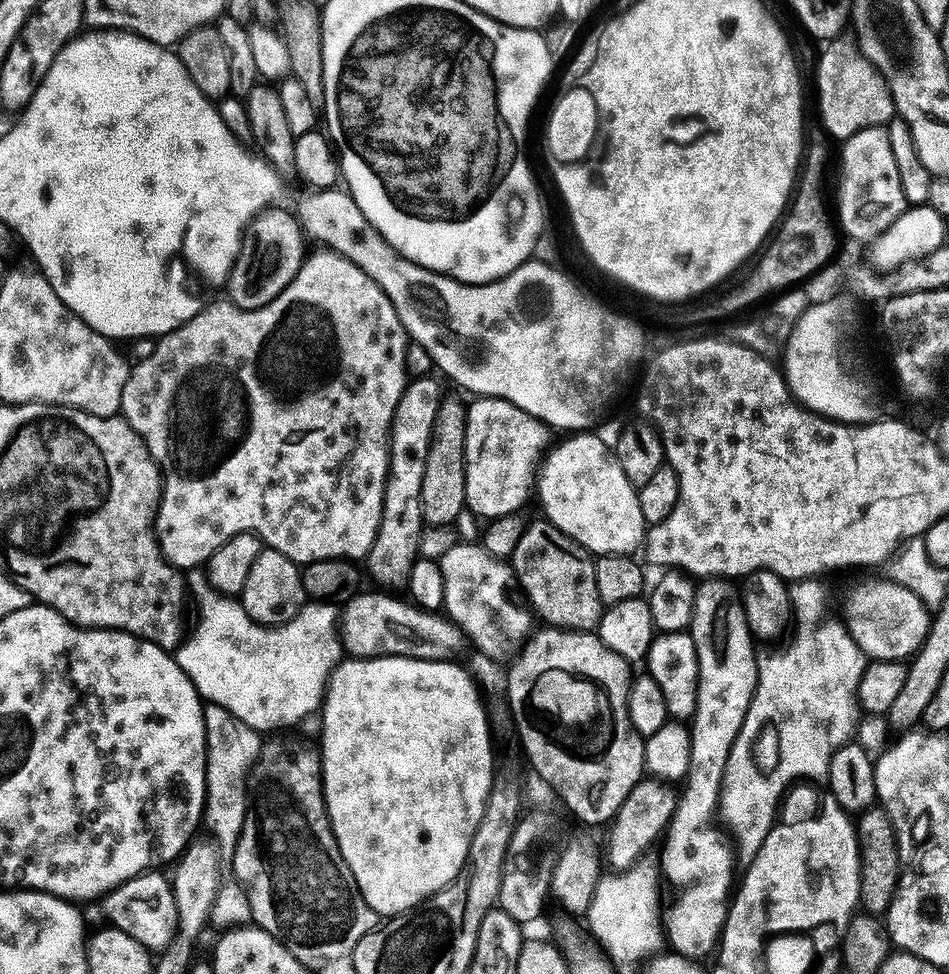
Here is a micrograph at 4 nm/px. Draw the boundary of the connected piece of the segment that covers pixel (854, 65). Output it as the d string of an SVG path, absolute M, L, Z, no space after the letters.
M837 38L831 42L825 43L823 48L824 53L821 54L820 61L816 64L816 100L820 103L820 120L824 123L825 130L828 131L830 135L837 136L837 141L842 142L863 128L879 128L887 125L888 121L896 116L896 107L892 102L892 92L888 89L888 83L885 80L885 77L883 75L880 77L879 74L876 73L875 70L872 69L871 66L868 65L858 53L856 53L855 46L852 44L847 44L847 42L844 41L844 38Z

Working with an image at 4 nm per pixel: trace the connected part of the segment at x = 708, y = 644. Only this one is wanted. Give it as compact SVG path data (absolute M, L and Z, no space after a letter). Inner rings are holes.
M708 578L695 589L695 600L693 602L692 621L690 625L690 635L694 646L696 647L696 661L698 662L698 670L700 671L700 678L696 686L696 713L690 718L690 743L688 745L688 775L682 781L682 787L679 789L678 799L676 802L676 809L672 815L671 820L668 821L668 827L662 836L662 845L664 849L660 852L660 868L664 871L664 876L676 888L684 888L676 896L676 901L669 906L668 909L662 912L662 929L663 935L666 937L667 943L670 945L671 951L678 953L679 956L686 956L689 958L704 958L711 948L717 947L720 933L724 930L724 919L728 916L728 905L730 903L730 893L734 888L734 880L732 884L732 858L734 859L734 848L728 840L724 837L726 835L725 829L720 829L718 823L718 805L720 802L721 784L723 782L724 771L726 770L726 762L730 754L734 738L738 734L738 730L744 721L746 710L752 701L752 695L756 689L756 665L758 663L758 652L752 649L752 640L754 641L753 633L748 627L746 618L744 617L744 608L740 605L738 599L737 589L732 589L727 579L724 578Z

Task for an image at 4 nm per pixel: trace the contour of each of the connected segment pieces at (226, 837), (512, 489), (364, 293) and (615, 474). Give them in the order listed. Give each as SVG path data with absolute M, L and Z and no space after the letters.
M204 704L204 742L208 754L206 762L206 806L212 812L212 820L221 845L232 846L242 830L243 818L250 808L250 796L244 793L247 781L257 756L260 755L261 733L255 732L246 722L234 718L230 710L217 704Z
M481 396L473 399L473 404L467 405L466 418L466 498L464 499L467 511L476 516L484 516L485 521L496 519L498 516L511 516L519 513L520 507L528 500L528 491L534 488L534 471L549 447L548 435L550 429L547 424L538 418L526 414L518 406L497 396Z
M331 250L320 251L324 252L316 252L313 256L311 253L305 259L304 265L300 267L298 274L290 282L290 286L286 286L286 290L282 290L282 294L278 294L278 298L274 298L266 306L262 306L261 308L239 308L239 306L231 302L223 302L224 304L209 303L207 306L201 307L200 313L186 321L181 328L176 328L173 332L167 332L165 336L159 337L155 341L156 346L154 344L148 355L139 361L138 364L140 365L137 368L135 365L128 373L128 381L122 390L120 412L122 413L123 419L127 420L128 425L130 425L133 431L144 440L148 452L159 465L159 470L162 473L162 491L160 493L158 507L154 512L154 533L156 535L156 542L160 545L160 555L177 570L192 568L195 564L203 565L227 540L232 536L237 536L240 532L253 532L255 536L260 537L261 541L267 547L286 554L286 558L290 558L295 564L301 566L314 562L315 560L325 560L326 558L347 558L356 562L359 561L359 556L360 559L367 557L368 552L372 549L372 543L378 534L380 515L384 509L384 484L388 481L388 449L392 434L392 419L396 414L396 407L410 379L410 373L404 369L404 367L408 368L410 364L408 361L410 337L405 332L402 322L390 302L390 298L358 265L347 260L345 256L340 256L337 252Z
M572 434L569 440L560 445L549 447L538 468L538 492L540 488L540 504L544 507L543 519L549 520L558 530L562 530L570 538L574 538L586 551L596 556L606 554L632 554L641 547L646 535L646 525L642 518L642 506L638 506L637 489L622 474L622 466L618 466L613 449L608 448L592 434Z

